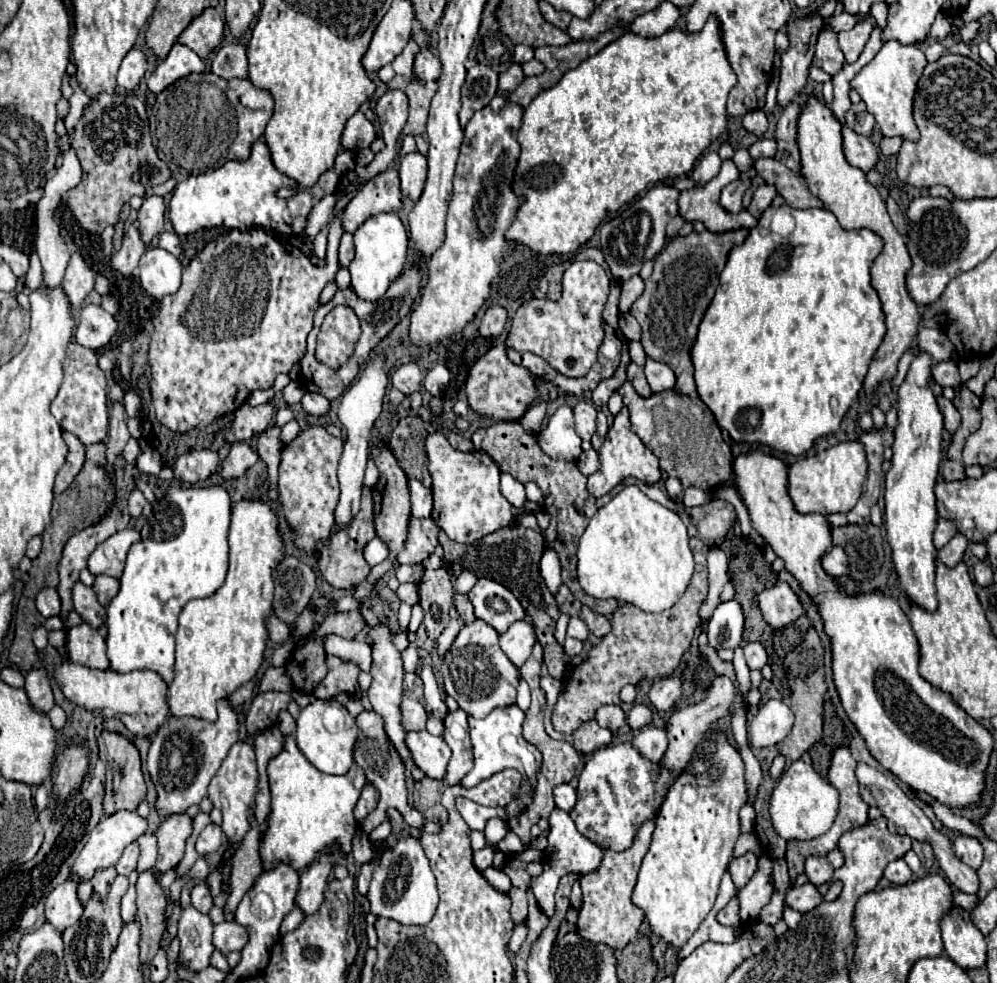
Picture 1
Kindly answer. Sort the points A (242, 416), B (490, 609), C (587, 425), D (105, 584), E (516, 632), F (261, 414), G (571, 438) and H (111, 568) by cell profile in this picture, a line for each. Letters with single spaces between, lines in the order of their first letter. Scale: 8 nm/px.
A F
B
C
D
E
G
H

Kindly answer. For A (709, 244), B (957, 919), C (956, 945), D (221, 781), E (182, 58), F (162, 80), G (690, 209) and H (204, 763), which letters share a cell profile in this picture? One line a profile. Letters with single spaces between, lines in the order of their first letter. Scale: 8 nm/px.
A
B C
D
E F
G
H

